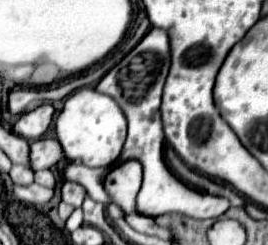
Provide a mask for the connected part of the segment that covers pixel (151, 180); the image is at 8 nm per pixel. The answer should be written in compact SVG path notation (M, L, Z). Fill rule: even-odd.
M153 27L143 37L143 41L99 81L95 89L105 95L111 95L119 103L129 121L129 135L123 145L119 161L137 159L143 165L143 185L137 195L137 211L147 217L181 213L191 219L219 219L229 209L229 201L223 197L211 197L207 193L191 191L167 169L163 161L163 129L161 129L159 105L161 105L163 85L169 75L169 67L171 67L169 35L167 31Z

